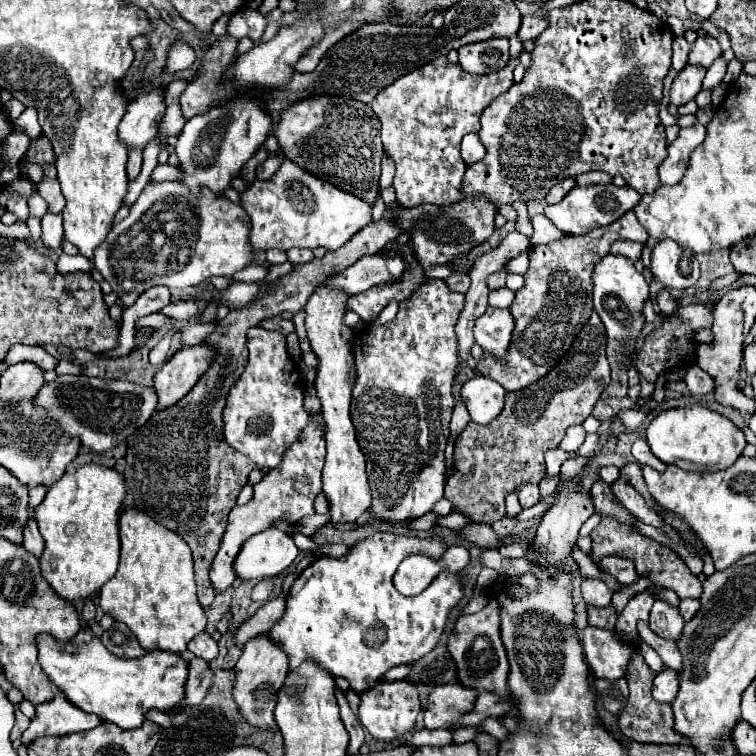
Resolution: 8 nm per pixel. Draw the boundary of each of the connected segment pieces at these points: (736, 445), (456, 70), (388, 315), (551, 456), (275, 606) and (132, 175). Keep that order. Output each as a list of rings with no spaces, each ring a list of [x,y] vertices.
[[[691,405],[659,413],[647,427],[647,443],[653,455],[667,465],[677,465],[685,471],[721,471],[741,457],[745,435],[721,413],[701,405]]]
[[[437,57],[435,61],[399,77],[373,99],[371,107],[381,119],[385,153],[397,167],[393,187],[401,207],[427,203],[449,205],[459,201],[459,187],[467,167],[459,155],[459,143],[465,133],[481,127],[479,117],[483,109],[509,91],[515,65],[517,61],[511,61],[497,73],[471,75],[447,57]]]
[[[392,301],[387,307],[385,307],[381,314],[371,322],[371,325],[382,325],[391,322],[395,318],[398,309],[399,303]]]
[[[551,449],[545,453],[545,465],[547,465],[547,477],[557,479],[560,475],[561,465],[563,461],[569,459],[569,453],[561,451],[561,449]]]
[[[279,593],[275,599],[269,599],[263,607],[259,607],[259,611],[241,625],[241,629],[235,635],[235,641],[239,645],[243,645],[247,639],[259,635],[259,631],[269,631],[277,619],[281,619],[285,609],[285,593]]]
[[[139,149],[129,151],[129,161],[127,161],[127,177],[129,177],[129,181],[137,179],[137,175],[141,173],[141,163],[143,163],[143,157],[141,157]]]

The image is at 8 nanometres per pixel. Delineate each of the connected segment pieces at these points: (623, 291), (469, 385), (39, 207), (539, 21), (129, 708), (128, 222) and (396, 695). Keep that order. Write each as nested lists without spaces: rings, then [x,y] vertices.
[[[607,255],[597,263],[593,273],[593,305],[607,329],[609,339],[623,343],[631,351],[641,345],[645,327],[643,307],[647,299],[649,299],[649,285],[629,259],[625,259],[623,255]]]
[[[475,375],[461,389],[465,407],[471,419],[479,425],[497,419],[497,415],[503,411],[505,405],[505,393],[507,391],[497,381],[483,375]]]
[[[34,191],[33,195],[28,200],[29,214],[30,216],[41,218],[48,212],[47,203],[39,195],[38,191]]]
[[[535,13],[535,15],[525,15],[523,21],[521,21],[521,29],[519,29],[519,39],[521,43],[527,43],[527,41],[535,41],[547,27],[547,13]]]
[[[81,629],[69,643],[57,643],[49,635],[39,635],[37,647],[43,671],[71,703],[121,729],[137,729],[145,721],[147,711],[159,709],[167,713],[185,699],[189,663],[177,653],[147,651],[141,659],[121,659],[109,653],[89,629]]]
[[[177,181],[151,183],[143,189],[135,205],[131,207],[129,217],[117,223],[103,245],[95,251],[95,267],[113,287],[113,293],[123,301],[125,307],[133,305],[137,297],[155,285],[165,285],[169,289],[195,287],[209,279],[211,275],[233,277],[255,261],[255,251],[249,247],[249,215],[241,205],[231,203],[227,197],[215,197],[211,191],[203,191],[201,199],[195,199],[183,185]]]
[[[395,681],[395,683],[383,683],[383,685],[375,685],[375,687],[367,689],[361,695],[361,705],[359,705],[357,717],[375,741],[393,743],[413,729],[419,711],[421,711],[421,701],[419,701],[417,689],[407,681]]]

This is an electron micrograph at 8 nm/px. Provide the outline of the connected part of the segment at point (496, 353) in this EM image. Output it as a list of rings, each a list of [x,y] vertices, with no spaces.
[[[487,307],[487,311],[477,319],[473,327],[475,341],[485,353],[493,355],[501,365],[505,365],[505,351],[509,351],[513,327],[515,323],[509,309]]]

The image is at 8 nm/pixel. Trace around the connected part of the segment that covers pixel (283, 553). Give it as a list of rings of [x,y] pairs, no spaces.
[[[269,527],[251,535],[243,543],[233,563],[233,571],[241,581],[261,581],[285,571],[297,555],[299,549],[291,535],[279,531],[277,527]]]

